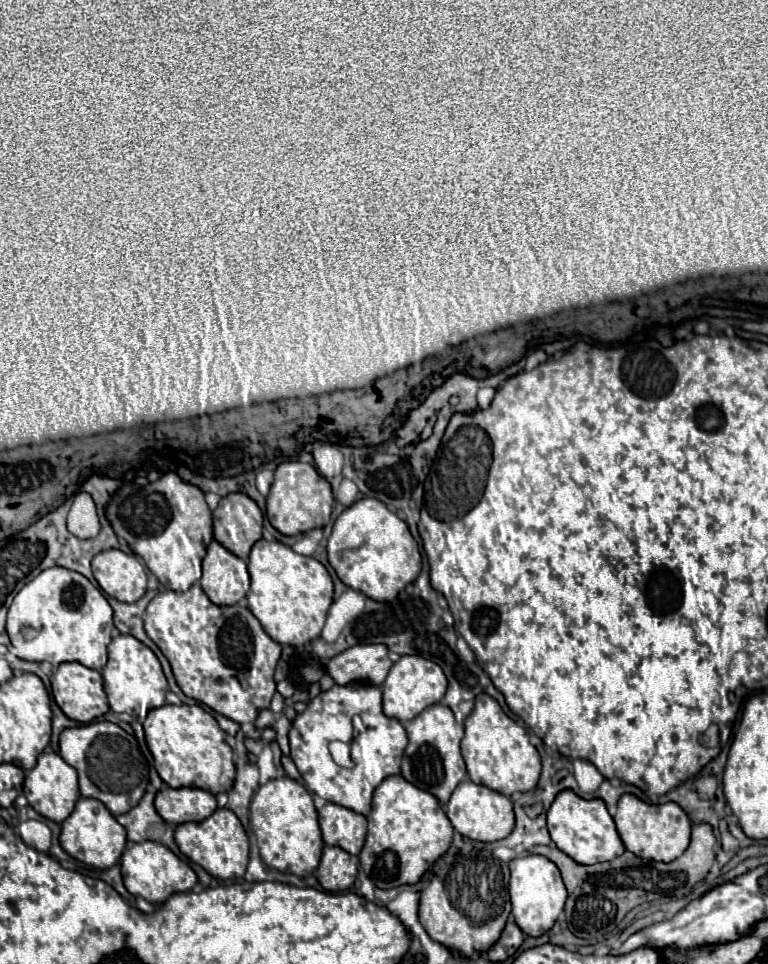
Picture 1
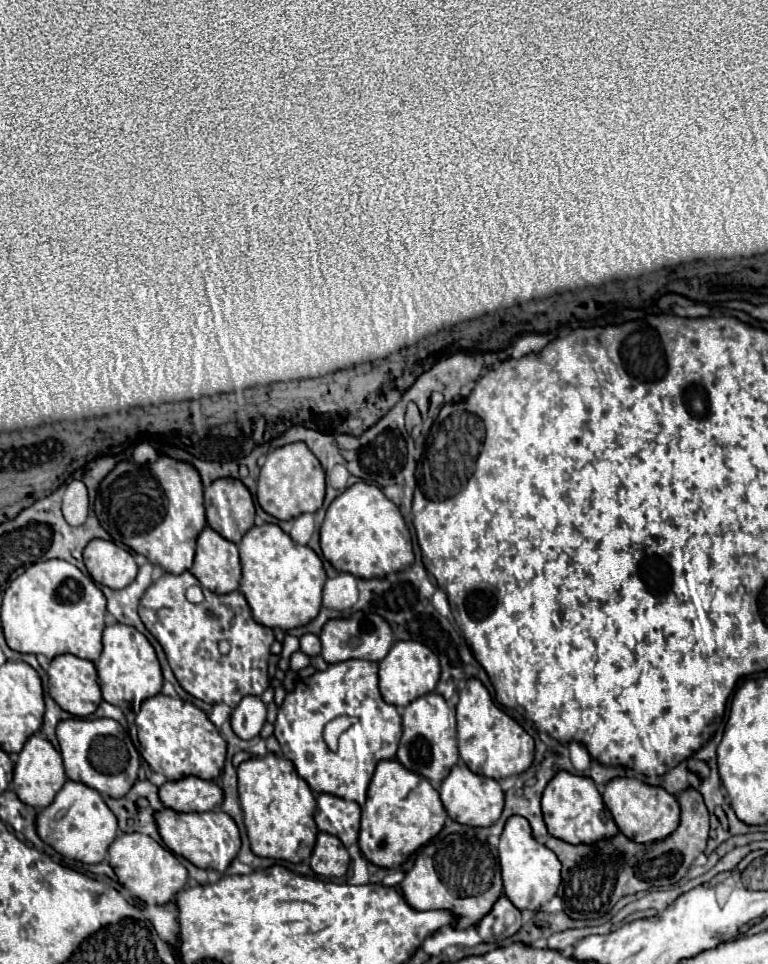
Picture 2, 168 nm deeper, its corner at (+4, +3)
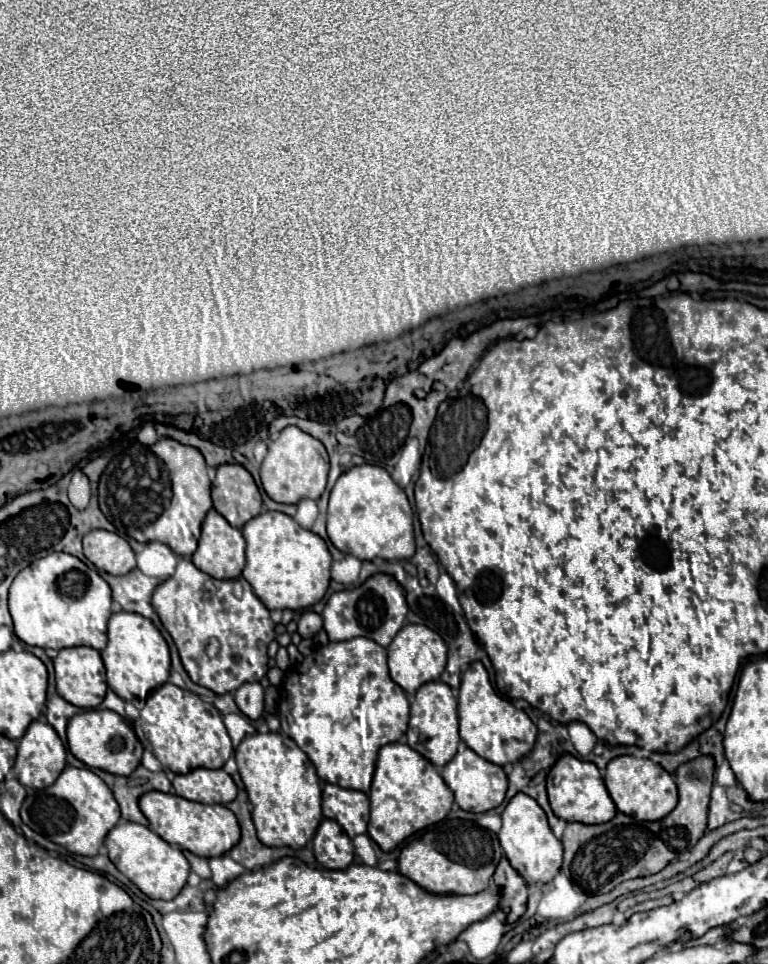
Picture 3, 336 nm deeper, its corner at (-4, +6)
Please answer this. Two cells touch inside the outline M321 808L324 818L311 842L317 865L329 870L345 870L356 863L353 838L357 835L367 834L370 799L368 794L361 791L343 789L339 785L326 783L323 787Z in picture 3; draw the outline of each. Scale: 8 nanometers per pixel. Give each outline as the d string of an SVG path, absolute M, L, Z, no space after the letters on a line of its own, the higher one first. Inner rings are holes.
M326 783L321 808L323 817L339 824L350 839L367 834L370 818L368 794Z
M323 818L311 842L319 867L345 870L356 863L353 840L331 819Z

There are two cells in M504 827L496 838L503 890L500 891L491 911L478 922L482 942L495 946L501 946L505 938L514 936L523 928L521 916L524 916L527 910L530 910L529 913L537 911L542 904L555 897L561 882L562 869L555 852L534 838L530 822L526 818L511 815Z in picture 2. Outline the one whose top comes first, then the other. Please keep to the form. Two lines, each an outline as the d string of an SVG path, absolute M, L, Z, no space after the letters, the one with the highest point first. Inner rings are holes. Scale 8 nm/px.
M511 815L496 838L503 891L516 908L523 913L537 911L542 904L556 895L561 882L561 862L553 850L534 838L530 822L523 816Z
M500 891L499 898L496 898L491 911L488 911L488 914L480 918L480 922L478 922L482 942L501 946L505 938L514 936L520 928L523 928L521 916L524 916L523 911L511 903L511 899L507 898L505 891Z

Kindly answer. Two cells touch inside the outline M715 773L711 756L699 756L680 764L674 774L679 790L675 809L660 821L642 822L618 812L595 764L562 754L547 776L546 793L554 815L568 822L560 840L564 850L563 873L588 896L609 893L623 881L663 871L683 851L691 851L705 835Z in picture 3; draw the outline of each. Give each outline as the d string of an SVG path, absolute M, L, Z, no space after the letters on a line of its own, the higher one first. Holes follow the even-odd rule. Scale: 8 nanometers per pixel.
M562 754L558 758L547 776L546 793L554 815L567 822L603 824L611 821L618 813L599 768L580 757Z
M699 756L680 764L674 774L679 802L660 821L642 822L618 812L603 824L568 822L560 840L564 850L563 873L588 896L609 893L623 881L663 871L669 863L677 861L683 851L691 851L705 835L715 773L711 756Z

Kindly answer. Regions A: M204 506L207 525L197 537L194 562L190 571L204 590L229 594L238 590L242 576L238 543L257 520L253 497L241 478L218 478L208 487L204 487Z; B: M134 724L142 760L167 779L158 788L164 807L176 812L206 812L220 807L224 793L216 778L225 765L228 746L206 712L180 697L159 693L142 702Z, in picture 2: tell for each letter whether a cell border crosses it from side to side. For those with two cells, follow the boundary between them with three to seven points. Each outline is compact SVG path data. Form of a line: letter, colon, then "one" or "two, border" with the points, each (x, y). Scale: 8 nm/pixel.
A: two, border (207, 525), (222, 535), (237, 544)
B: two, border (167, 781), (187, 775), (196, 775), (215, 781)

